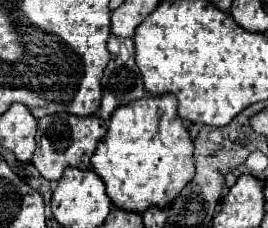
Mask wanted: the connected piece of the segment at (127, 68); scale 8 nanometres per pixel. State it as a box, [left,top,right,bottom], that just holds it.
[100,34,146,120]

